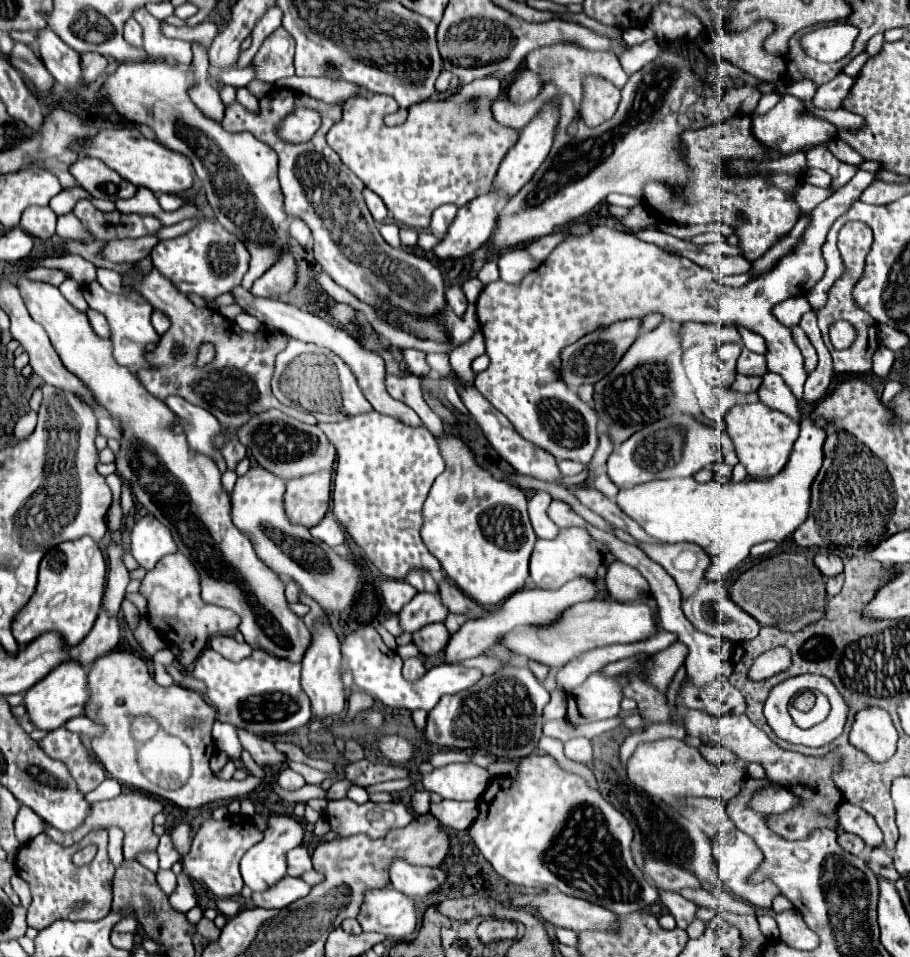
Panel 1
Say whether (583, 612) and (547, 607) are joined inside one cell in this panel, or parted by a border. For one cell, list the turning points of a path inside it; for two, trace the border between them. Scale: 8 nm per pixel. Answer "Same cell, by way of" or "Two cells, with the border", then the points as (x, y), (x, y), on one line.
Two cells, with the border (498, 644), (498, 641), (505, 634), (518, 627), (550, 624), (559, 618), (566, 609), (572, 607), (572, 605), (591, 601), (600, 596)

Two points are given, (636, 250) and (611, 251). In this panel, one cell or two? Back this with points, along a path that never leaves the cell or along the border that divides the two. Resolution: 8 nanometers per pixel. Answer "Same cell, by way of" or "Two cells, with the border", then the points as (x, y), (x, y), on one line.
Same cell, by way of (623, 251)

